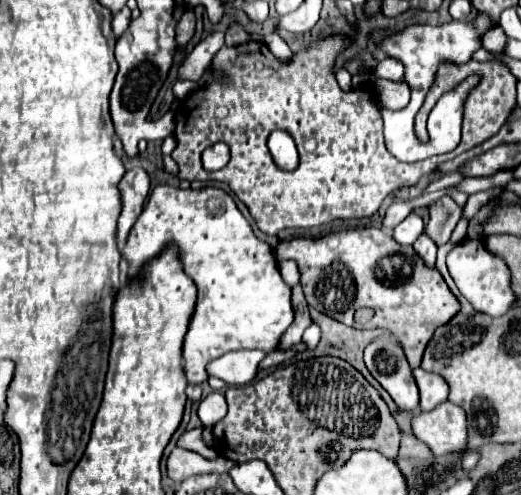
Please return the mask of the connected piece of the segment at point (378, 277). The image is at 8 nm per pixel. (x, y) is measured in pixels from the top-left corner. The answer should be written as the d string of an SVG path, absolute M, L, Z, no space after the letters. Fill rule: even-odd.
M367 227L367 229L351 229L351 231L339 231L339 233L331 233L323 239L317 239L317 241L311 241L311 239L291 239L291 241L281 241L277 247L275 247L275 259L277 261L295 261L299 265L299 273L301 273L301 287L303 287L303 293L305 293L305 299L311 307L323 311L325 315L329 317L335 317L337 321L349 325L349 327L367 327L367 329L375 329L375 327L383 327L387 329L397 341L399 345L403 347L405 351L405 357L409 361L411 367L419 367L421 363L421 357L423 357L423 351L429 343L429 339L433 337L435 329L445 325L447 319L453 317L455 311L459 311L459 303L457 299L453 297L453 293L449 291L447 283L443 281L443 277L437 273L437 269L429 269L421 263L419 255L415 255L413 247L405 247L405 245L397 245L389 235L385 235L381 229L377 227ZM331 263L341 263L347 267L347 271L351 273L353 277L353 283L355 283L355 295L353 295L353 301L349 303L349 307L345 309L343 305L339 305L339 287L331 287L335 289L335 299L329 299L327 293L323 293L321 301L317 303L317 279L323 277L323 271L327 267L331 267ZM357 309L373 309L373 317L365 323L365 325L359 325L355 321L355 313Z

